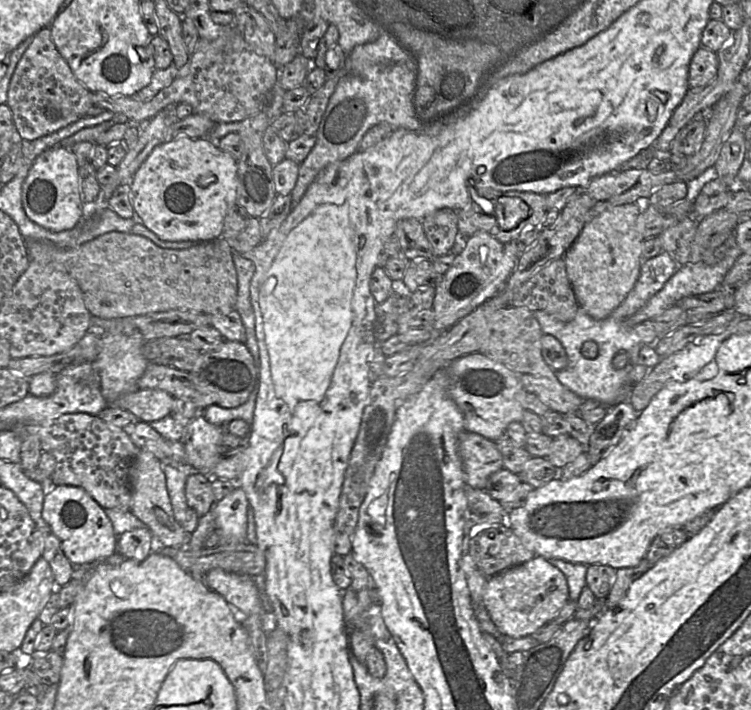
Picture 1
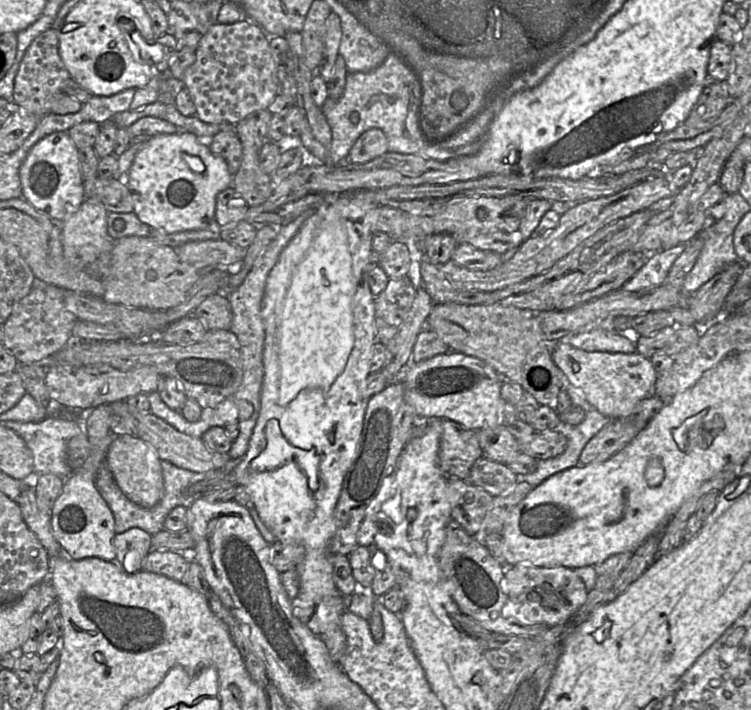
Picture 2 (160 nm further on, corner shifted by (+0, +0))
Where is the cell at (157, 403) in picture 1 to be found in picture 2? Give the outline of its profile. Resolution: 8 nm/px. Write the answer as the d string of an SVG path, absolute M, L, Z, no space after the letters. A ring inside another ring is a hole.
M108 404L99 405L86 413L81 422L90 442L90 454L84 464L64 481L63 491L51 511L52 533L62 550L74 560L99 558L113 562L116 559L114 516L95 486L96 474L105 465L112 442L109 427L112 415Z

